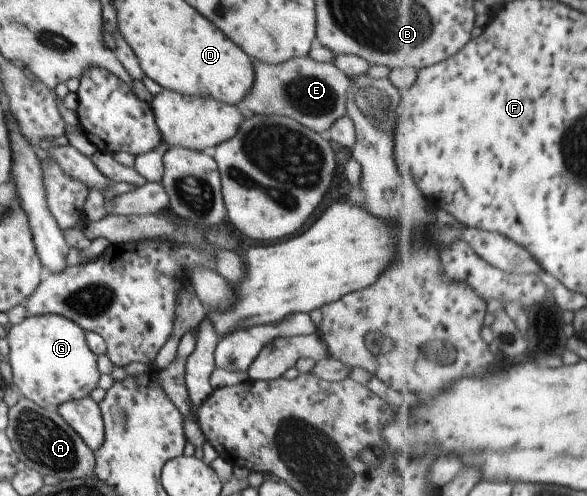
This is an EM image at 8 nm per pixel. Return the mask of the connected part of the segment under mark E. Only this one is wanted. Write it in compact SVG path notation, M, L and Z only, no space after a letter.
M309 56L290 59L277 65L253 60L255 81L243 102L253 113L266 116L287 116L317 133L330 130L332 124L346 114L345 99L351 87L349 75L335 64L320 63Z

